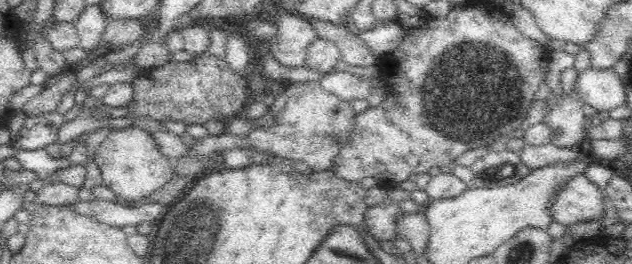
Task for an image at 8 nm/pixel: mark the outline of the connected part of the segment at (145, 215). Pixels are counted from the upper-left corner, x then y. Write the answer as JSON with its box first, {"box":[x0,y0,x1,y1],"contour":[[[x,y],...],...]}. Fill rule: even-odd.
{"box":[59,198,167,228],"contour":[[[98,198],[87,202],[77,200],[59,207],[73,211],[75,215],[92,218],[115,228],[137,227],[141,222],[151,222],[167,212],[167,208],[157,202],[151,201],[150,204],[139,204],[139,206],[129,209],[119,203],[107,202],[107,200]]]}

